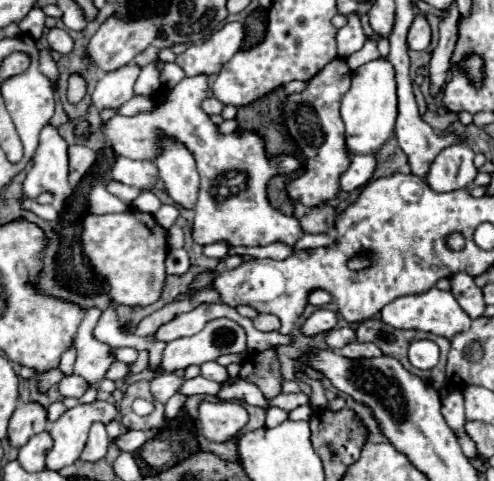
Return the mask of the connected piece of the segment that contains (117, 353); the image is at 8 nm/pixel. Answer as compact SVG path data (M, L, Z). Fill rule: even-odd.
M112 348L112 354L114 354L114 358L116 358L116 360L130 364L130 362L134 362L134 360L136 360L138 350L134 350L134 348Z

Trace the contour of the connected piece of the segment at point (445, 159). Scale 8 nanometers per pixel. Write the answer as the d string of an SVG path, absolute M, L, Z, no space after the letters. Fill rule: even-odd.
M448 146L430 164L424 176L426 184L436 192L452 192L466 188L478 170L474 166L474 152L470 146Z

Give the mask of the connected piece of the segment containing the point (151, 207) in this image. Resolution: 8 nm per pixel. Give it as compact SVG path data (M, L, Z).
M144 190L144 192L132 202L132 206L134 206L134 208L140 208L142 212L156 212L156 210L162 206L162 202L160 202L160 198L158 198L152 190Z

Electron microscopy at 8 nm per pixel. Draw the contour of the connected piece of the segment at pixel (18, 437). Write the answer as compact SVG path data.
M22 402L12 418L10 418L10 426L8 426L8 438L12 442L12 446L20 448L28 442L30 436L44 432L46 430L46 422L48 422L48 414L46 408L38 402Z

